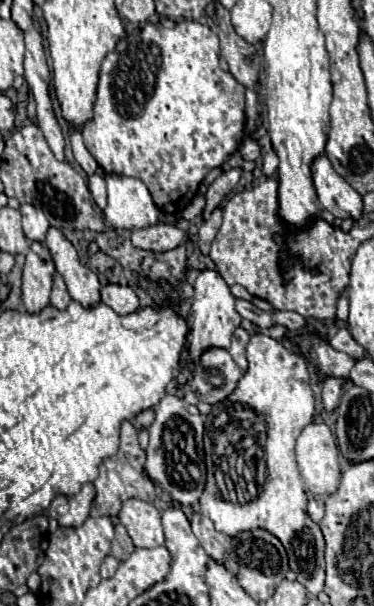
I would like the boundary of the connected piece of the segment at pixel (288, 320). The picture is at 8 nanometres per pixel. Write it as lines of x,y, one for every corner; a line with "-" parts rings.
276,311
276,313
270,313
270,327
272,325
284,325
296,333
296,331
304,329
306,319
294,311

